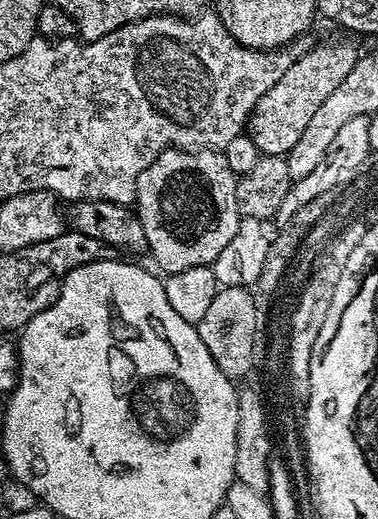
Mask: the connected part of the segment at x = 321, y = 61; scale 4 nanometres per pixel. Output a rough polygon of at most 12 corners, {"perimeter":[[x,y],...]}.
{"perimeter":[[313,45],[254,104],[261,155],[287,156],[358,51]]}

